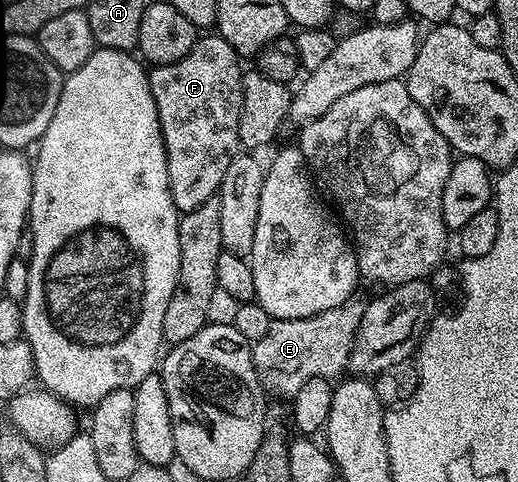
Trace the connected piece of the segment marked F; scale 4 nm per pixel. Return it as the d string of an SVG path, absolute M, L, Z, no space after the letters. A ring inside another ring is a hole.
M207 33L181 57L181 61L161 63L149 71L151 92L157 105L163 140L169 165L169 187L173 205L180 213L201 209L201 205L212 202L218 196L221 181L225 181L225 169L229 161L240 154L238 123L242 113L244 65L241 56L218 33Z

